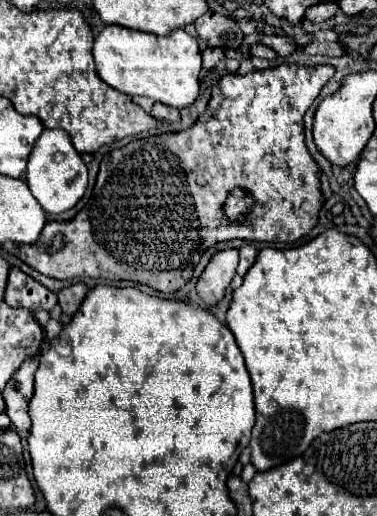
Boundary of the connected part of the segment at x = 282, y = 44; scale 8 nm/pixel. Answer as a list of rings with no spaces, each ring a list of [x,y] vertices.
[[[262,35],[260,41],[266,43],[268,47],[272,47],[282,57],[290,57],[298,47],[296,39],[290,37],[290,35]]]

